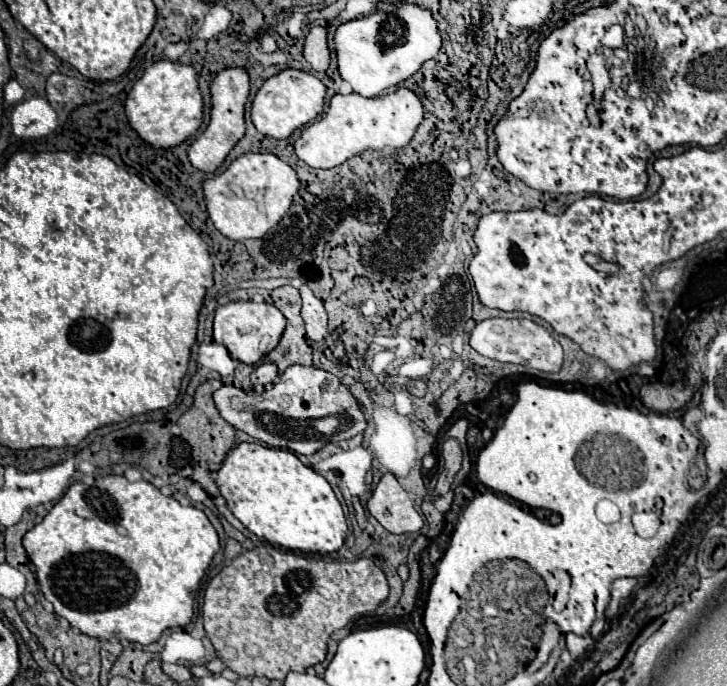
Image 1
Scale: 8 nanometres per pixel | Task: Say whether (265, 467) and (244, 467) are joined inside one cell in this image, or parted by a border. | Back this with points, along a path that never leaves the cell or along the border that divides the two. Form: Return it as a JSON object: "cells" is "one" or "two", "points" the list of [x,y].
{"cells":"one","points":[[246,462]]}

